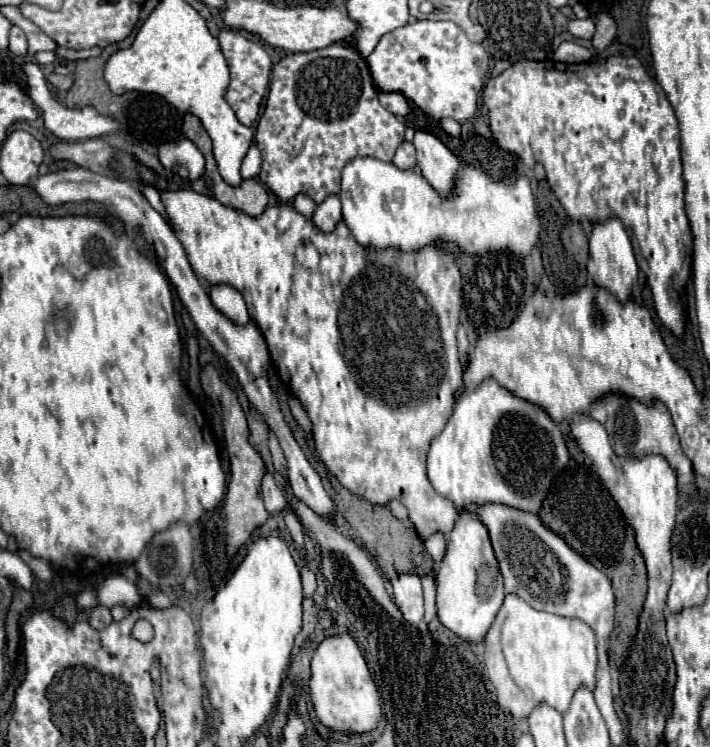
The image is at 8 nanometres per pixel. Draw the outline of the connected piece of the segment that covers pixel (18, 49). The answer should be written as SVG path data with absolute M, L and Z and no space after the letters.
M11 26L11 34L9 34L9 50L17 56L25 56L27 54L27 38L23 34L23 30L19 26Z

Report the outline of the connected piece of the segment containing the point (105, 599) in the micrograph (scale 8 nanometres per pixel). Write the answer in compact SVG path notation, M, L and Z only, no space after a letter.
M115 574L115 576L109 576L97 588L97 600L101 606L107 606L107 608L113 608L119 604L119 606L125 606L131 610L137 604L141 604L141 594L133 582Z

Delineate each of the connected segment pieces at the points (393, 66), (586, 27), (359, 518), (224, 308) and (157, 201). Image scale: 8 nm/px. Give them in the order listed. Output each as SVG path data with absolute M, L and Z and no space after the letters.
M417 20L385 34L367 58L367 64L379 90L401 92L437 122L443 118L463 122L479 110L479 92L489 72L489 54L449 20Z
M571 20L569 22L569 32L577 38L593 38L595 24L591 20Z
M303 446L305 448L305 454L307 454L307 460L311 462L311 466L317 470L317 474L321 476L323 480L323 486L327 490L327 494L331 496L331 500L335 502L335 508L337 512L349 522L349 526L355 530L357 538L363 542L363 546L375 556L375 554L381 554L381 552L389 552L391 558L393 558L393 566L399 574L419 574L421 578L427 576L427 574L435 574L435 562L433 558L429 556L429 552L425 550L423 546L423 540L417 536L415 528L413 526L405 526L403 522L399 522L389 508L385 506L375 506L371 502L367 502L365 498L359 498L355 494L351 494L347 488L343 488L339 484L339 480L325 468L325 464L321 460L317 460L315 452L311 446Z
M228 284L211 287L209 297L213 305L229 319L239 325L245 325L250 320L248 310L241 294Z
M145 186L143 194L145 194L147 202L149 202L159 214L163 214L163 218L169 222L169 218L167 218L167 210L163 210L163 202L161 202L161 198L159 198L159 192L157 192L155 188L151 188L151 186Z

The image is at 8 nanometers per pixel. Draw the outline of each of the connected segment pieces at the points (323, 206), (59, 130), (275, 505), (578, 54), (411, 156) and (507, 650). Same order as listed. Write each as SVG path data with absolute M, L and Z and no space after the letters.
M329 196L325 198L325 202L321 202L315 210L315 216L313 216L313 222L319 230L323 232L331 232L335 230L337 222L341 220L341 202L339 202L339 196Z
M23 64L23 70L27 74L27 86L29 86L29 96L35 102L35 106L43 112L43 120L45 120L45 128L49 132L53 132L57 138L63 140L85 140L85 138L97 138L103 134L111 134L111 132L121 132L121 124L111 118L111 116L101 116L93 106L85 106L85 108L67 108L63 104L59 104L51 92L47 90L47 80L43 76L43 72L39 70L37 64Z
M265 474L261 494L263 494L263 500L265 500L265 508L267 508L267 512L271 516L277 516L287 508L287 500L285 500L283 492L277 488L277 484L275 484L271 474Z
M561 42L561 46L555 50L553 58L557 62L565 62L565 64L579 64L579 62L589 62L593 56L587 48L573 44L573 42Z
M403 142L393 158L393 164L401 170L411 170L417 166L417 158L415 158L415 146L411 142Z
M507 594L495 622L487 632L487 640L489 638L491 642L499 642L509 676L521 692L527 692L535 700L535 706L549 704L565 714L575 690L595 690L597 642L595 632L581 620L533 610L519 596Z

